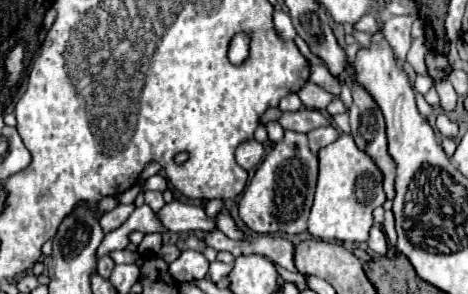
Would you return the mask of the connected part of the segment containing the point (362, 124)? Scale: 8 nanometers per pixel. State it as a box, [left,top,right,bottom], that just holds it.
[346,78,394,198]

